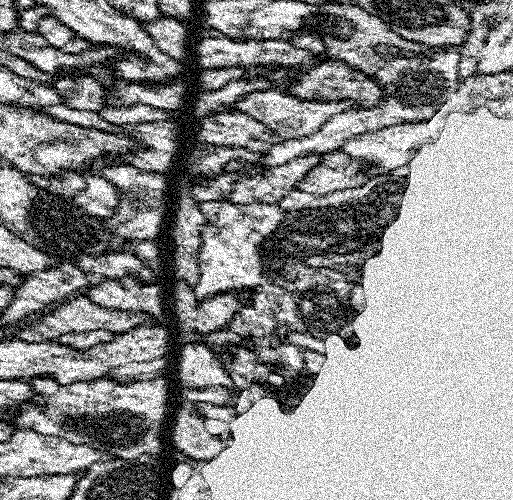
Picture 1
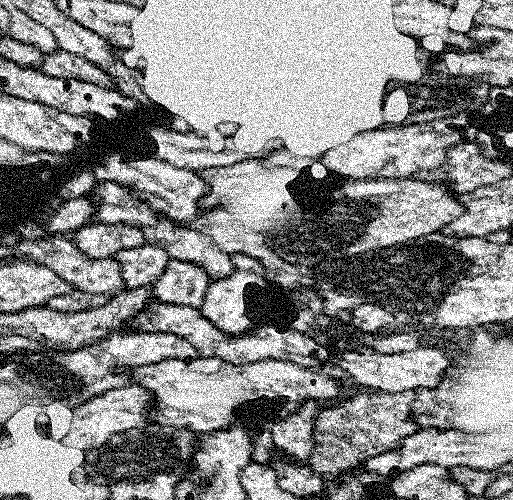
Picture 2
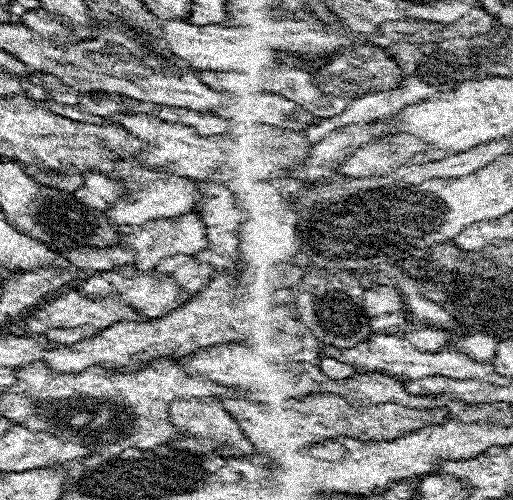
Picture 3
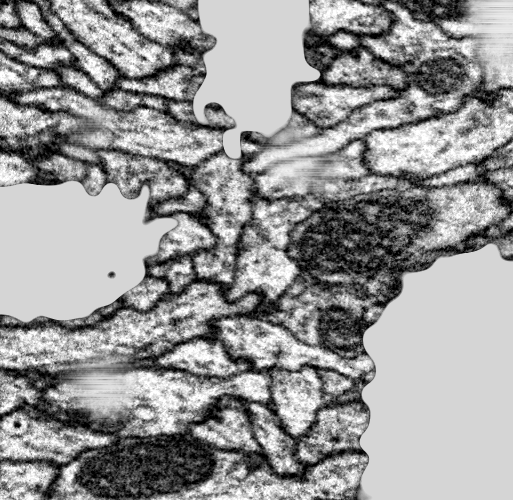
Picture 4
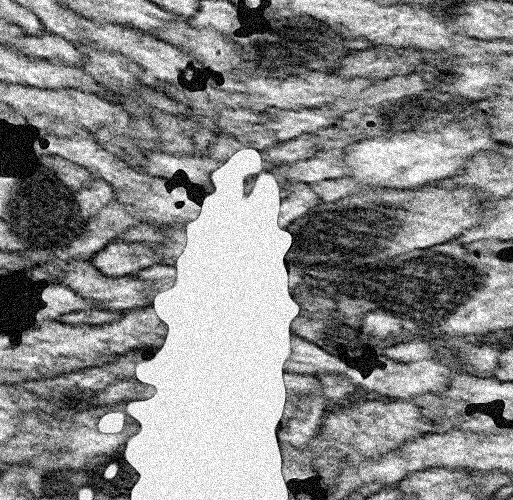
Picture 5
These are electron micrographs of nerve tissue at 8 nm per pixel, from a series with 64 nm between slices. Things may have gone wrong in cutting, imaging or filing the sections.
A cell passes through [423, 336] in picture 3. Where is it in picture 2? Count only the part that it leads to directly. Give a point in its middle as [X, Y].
[398, 343]

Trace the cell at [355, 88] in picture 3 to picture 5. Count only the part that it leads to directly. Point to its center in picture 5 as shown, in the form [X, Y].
[375, 62]

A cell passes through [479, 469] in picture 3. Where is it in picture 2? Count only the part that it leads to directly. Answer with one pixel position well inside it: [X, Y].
[429, 488]

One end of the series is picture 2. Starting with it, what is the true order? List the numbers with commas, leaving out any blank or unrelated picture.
2, 5, 4, 1, 3

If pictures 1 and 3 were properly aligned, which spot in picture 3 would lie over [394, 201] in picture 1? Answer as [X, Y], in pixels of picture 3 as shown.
[404, 207]

